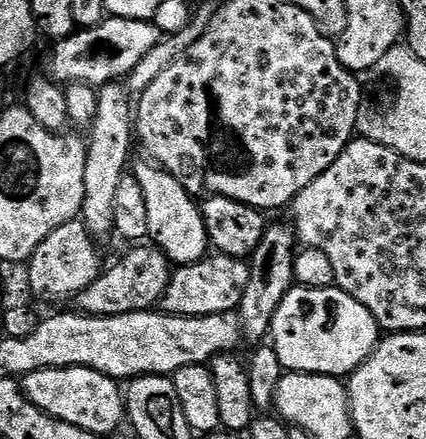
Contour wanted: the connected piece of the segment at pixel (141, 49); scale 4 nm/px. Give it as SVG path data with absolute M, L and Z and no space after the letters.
M107 17L100 25L75 30L74 34L53 44L53 78L63 85L86 83L96 88L103 87L105 83L125 80L132 69L136 69L136 64L151 49L156 49L159 38L158 26L151 20Z

